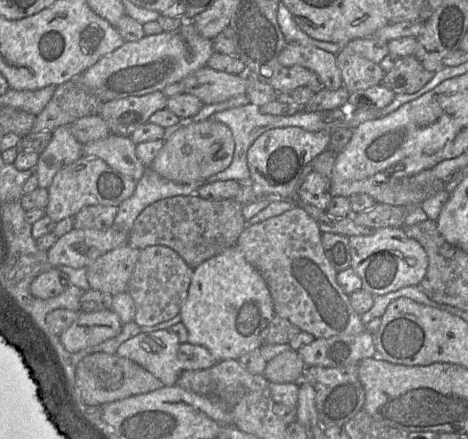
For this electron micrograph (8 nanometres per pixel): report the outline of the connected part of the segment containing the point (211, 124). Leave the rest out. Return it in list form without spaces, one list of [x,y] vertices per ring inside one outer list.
[[[211,119],[202,120],[176,131],[147,167],[162,178],[178,184],[205,181],[225,170],[232,162],[235,143],[230,128]]]

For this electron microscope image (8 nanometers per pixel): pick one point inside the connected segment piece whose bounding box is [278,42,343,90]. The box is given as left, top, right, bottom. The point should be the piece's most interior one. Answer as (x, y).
(324, 64)

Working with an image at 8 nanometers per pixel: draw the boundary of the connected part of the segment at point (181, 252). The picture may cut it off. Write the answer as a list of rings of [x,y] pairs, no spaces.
[[[197,194],[162,199],[139,213],[128,234],[127,243],[139,250],[148,246],[168,247],[195,269],[206,260],[237,246],[241,233],[248,226],[242,207],[234,199],[206,200]]]

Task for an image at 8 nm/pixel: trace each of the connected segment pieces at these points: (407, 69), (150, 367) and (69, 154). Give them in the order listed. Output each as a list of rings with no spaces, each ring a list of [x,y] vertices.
[[[410,55],[401,57],[399,62],[385,73],[380,84],[395,94],[411,94],[427,84],[434,75],[434,71],[425,69],[413,55]]]
[[[170,330],[141,332],[123,342],[116,355],[139,364],[164,385],[172,386],[184,371],[178,359],[179,346],[178,338]]]
[[[61,125],[54,129],[49,144],[39,154],[33,169],[38,186],[47,189],[59,170],[83,156],[82,146],[73,135],[70,125]]]

